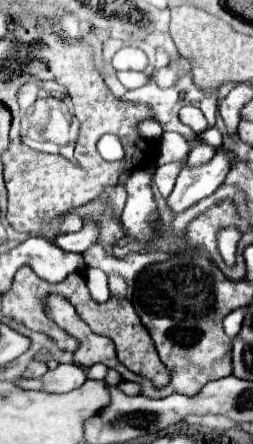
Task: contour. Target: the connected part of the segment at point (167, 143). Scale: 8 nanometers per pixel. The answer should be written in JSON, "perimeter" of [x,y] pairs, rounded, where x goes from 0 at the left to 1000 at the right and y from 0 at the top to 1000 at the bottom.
{"perimeter":[[[648,300],[632,313],[632,349],[625,372],[672,367],[672,363],[719,363],[751,340],[751,318],[735,318],[704,300]]]}

